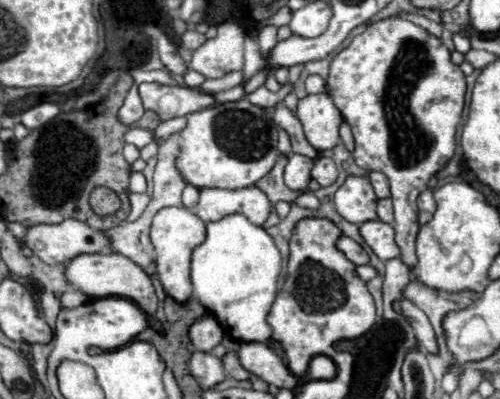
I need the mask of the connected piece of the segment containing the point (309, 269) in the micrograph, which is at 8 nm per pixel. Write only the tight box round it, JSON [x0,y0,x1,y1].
[268,218,376,378]

